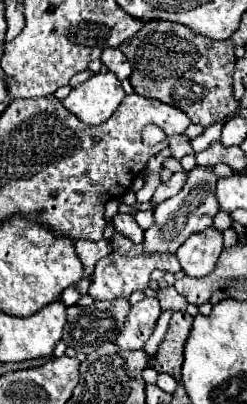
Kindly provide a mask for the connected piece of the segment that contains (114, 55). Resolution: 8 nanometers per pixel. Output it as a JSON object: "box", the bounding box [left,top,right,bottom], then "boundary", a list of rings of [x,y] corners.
{"box":[100,47,132,81],"boundary":[[[108,47],[106,51],[102,51],[100,61],[102,61],[102,63],[108,67],[108,71],[112,71],[120,81],[128,79],[130,73],[132,73],[130,63],[126,63],[126,57],[122,55],[120,49],[110,49],[110,47]]]}

